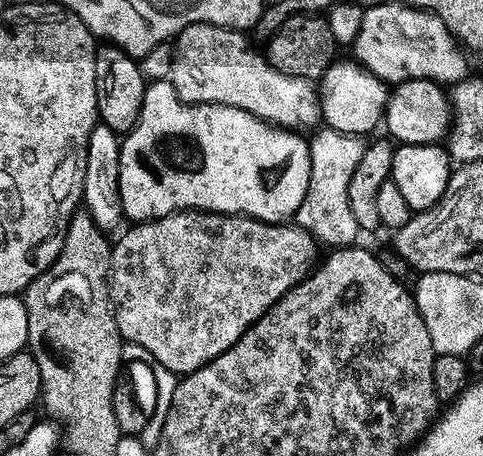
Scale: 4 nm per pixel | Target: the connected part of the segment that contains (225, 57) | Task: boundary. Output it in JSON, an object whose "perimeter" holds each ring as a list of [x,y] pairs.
{"perimeter":[[[202,21],[191,23],[175,38],[173,62],[167,80],[173,84],[177,98],[186,105],[239,107],[282,129],[296,130],[301,127],[297,125],[316,126],[322,115],[314,82],[277,71],[257,50],[254,42],[240,29]]]}

